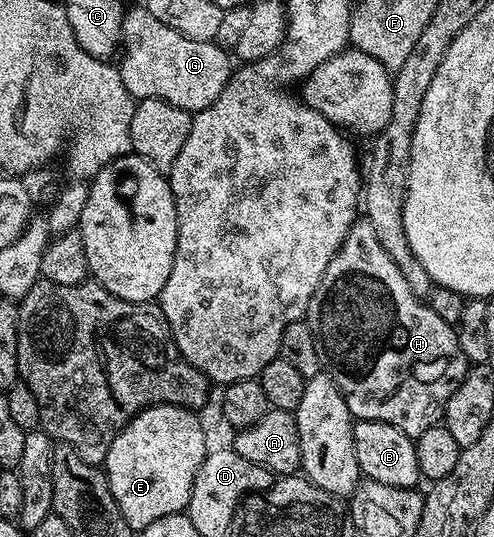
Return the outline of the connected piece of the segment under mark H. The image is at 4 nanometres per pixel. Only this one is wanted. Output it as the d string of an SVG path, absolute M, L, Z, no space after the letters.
M358 218L353 222L338 254L334 254L334 258L330 258L330 266L326 266L326 274L322 274L322 282L318 282L318 290L314 290L314 294L310 298L306 319L314 334L314 342L318 346L323 371L338 386L342 398L346 398L346 406L352 417L356 420L386 422L390 426L402 430L402 434L413 438L426 434L426 430L437 427L443 421L446 402L450 402L450 394L454 394L454 390L458 390L462 378L470 367L466 354L462 354L462 346L456 337L456 328L442 322L442 318L438 318L438 314L434 314L434 310L429 304L416 296L414 290L410 290L406 278L402 278L402 270L398 270L398 266L394 266L390 254L386 254L384 247L378 243L378 238L374 235L374 226L370 226L370 222L366 218Z

